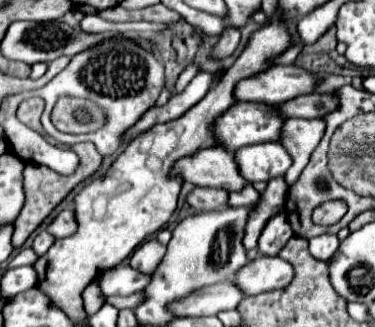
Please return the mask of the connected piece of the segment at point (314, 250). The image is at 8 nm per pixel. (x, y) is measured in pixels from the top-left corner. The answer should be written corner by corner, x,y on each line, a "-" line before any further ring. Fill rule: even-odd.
323,233
323,235
317,235
317,237
309,239
311,255
315,259
321,259
321,261
329,261
337,247
339,247
339,239
333,233

